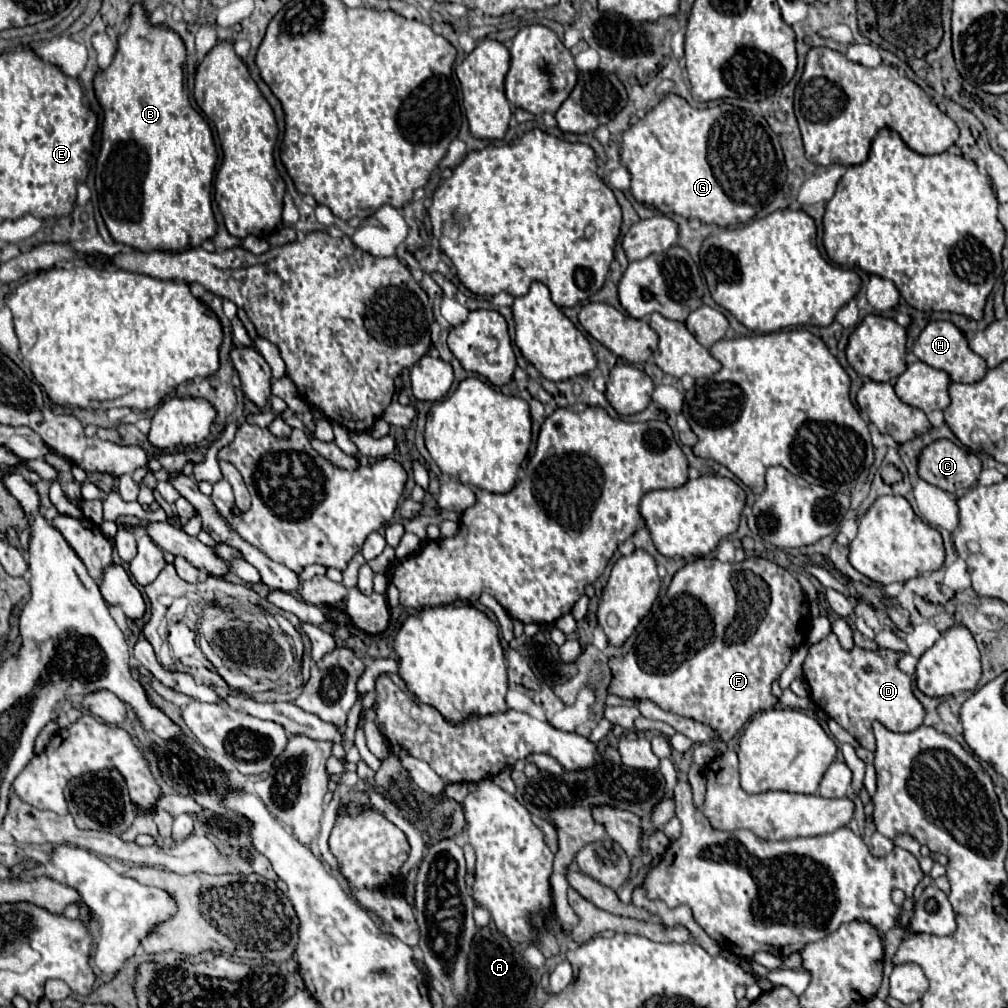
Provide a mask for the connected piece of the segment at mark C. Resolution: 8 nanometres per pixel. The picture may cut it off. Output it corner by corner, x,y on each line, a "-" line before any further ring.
945,438
925,446
917,462
919,478
953,494
969,490
981,470
981,461
974,453

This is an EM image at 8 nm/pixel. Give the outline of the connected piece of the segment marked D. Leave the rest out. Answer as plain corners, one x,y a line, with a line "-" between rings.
831,632
821,642
809,646
803,662
803,676
809,682
811,700
817,708
829,714
841,728
853,734
863,748
876,750
872,731
873,720
879,720
891,732
911,732
923,724
925,708
913,694
911,678
897,668
897,660
905,652
895,650
865,650
853,646
845,650

